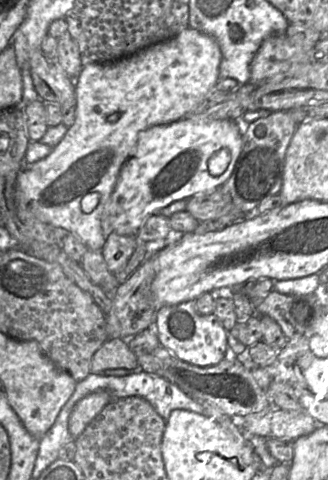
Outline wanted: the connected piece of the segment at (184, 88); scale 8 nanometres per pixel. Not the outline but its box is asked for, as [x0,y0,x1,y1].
[16,27,221,251]

